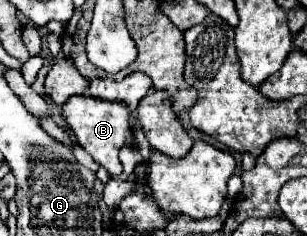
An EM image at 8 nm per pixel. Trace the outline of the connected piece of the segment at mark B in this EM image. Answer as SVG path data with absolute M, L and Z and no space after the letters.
M72 96L62 106L62 114L66 118L68 128L74 132L78 144L94 158L94 162L104 166L110 176L120 176L122 164L118 160L118 152L126 142L134 148L134 130L132 130L130 108L122 102L98 100L92 96Z

